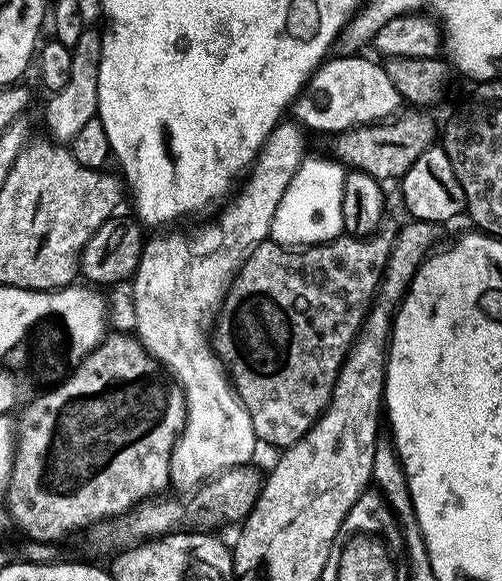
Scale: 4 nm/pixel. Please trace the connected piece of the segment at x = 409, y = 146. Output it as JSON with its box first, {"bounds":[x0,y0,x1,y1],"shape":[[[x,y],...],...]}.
{"bounds":[336,110,435,182],"shape":[[[421,110],[405,111],[402,111],[396,118],[389,118],[384,122],[360,124],[357,128],[349,128],[346,132],[336,133],[336,159],[342,165],[371,174],[382,182],[393,179],[396,181],[404,176],[406,170],[415,162],[415,158],[419,158],[419,154],[423,154],[423,150],[432,148],[435,144],[433,124],[425,117],[428,115]]]}

